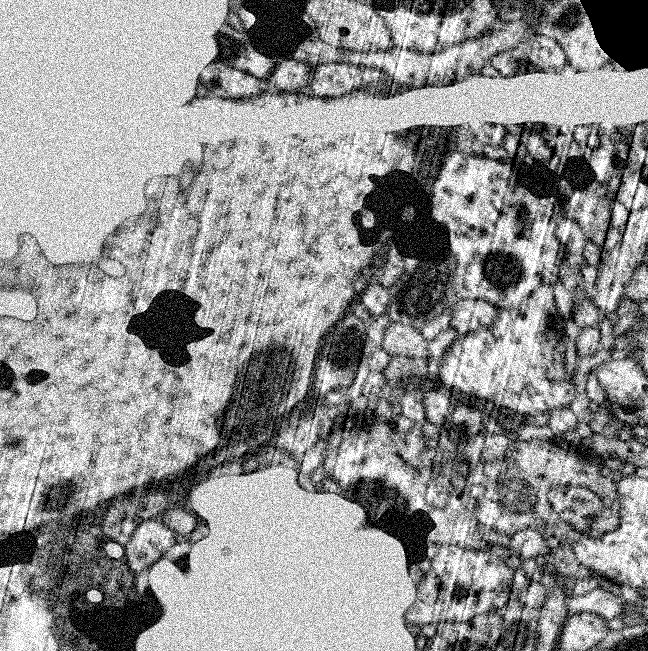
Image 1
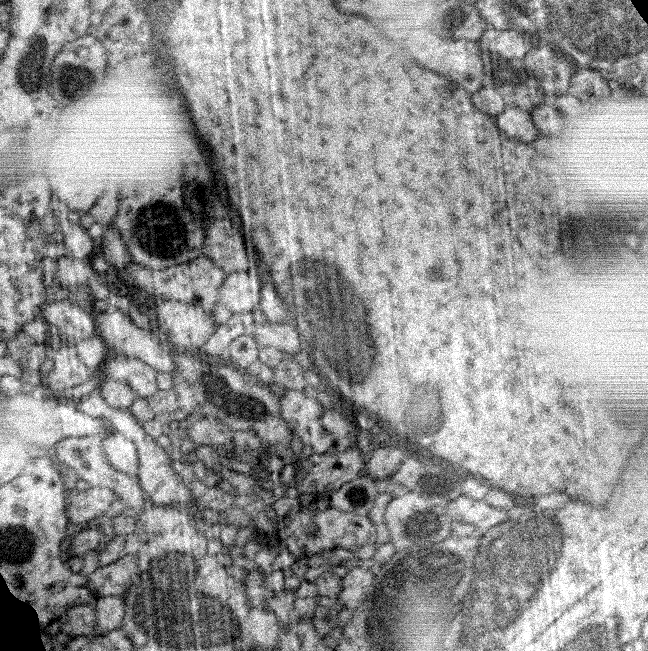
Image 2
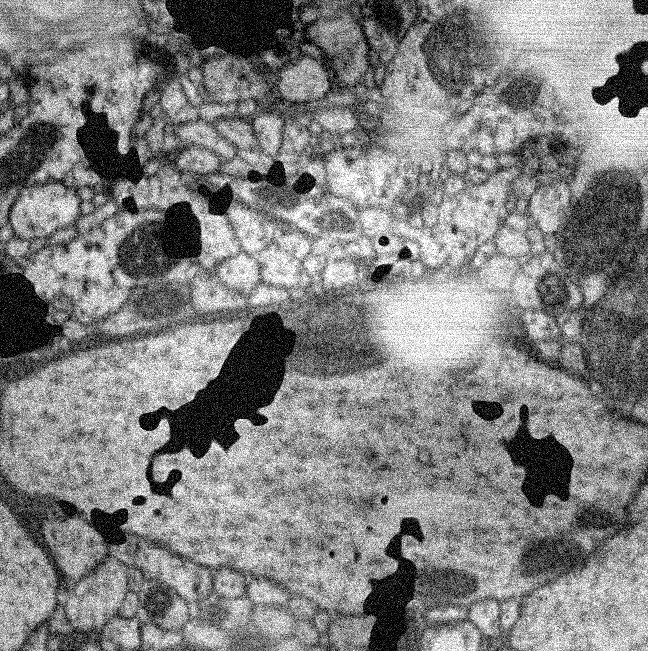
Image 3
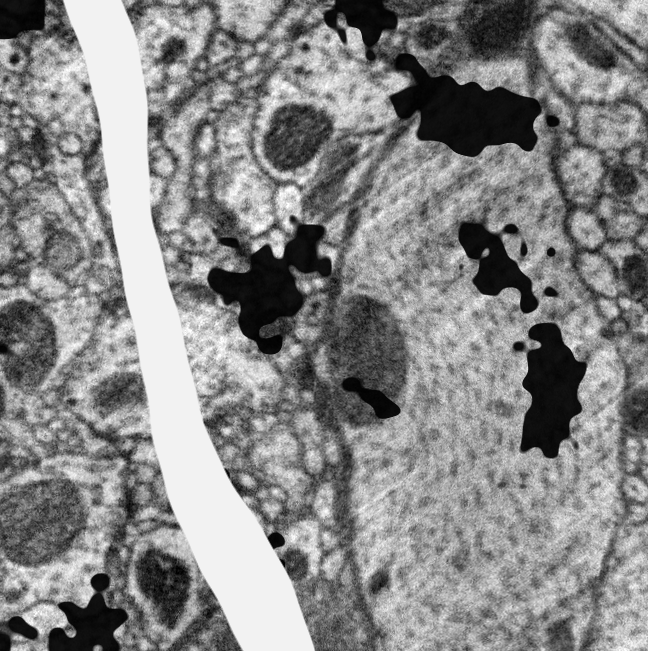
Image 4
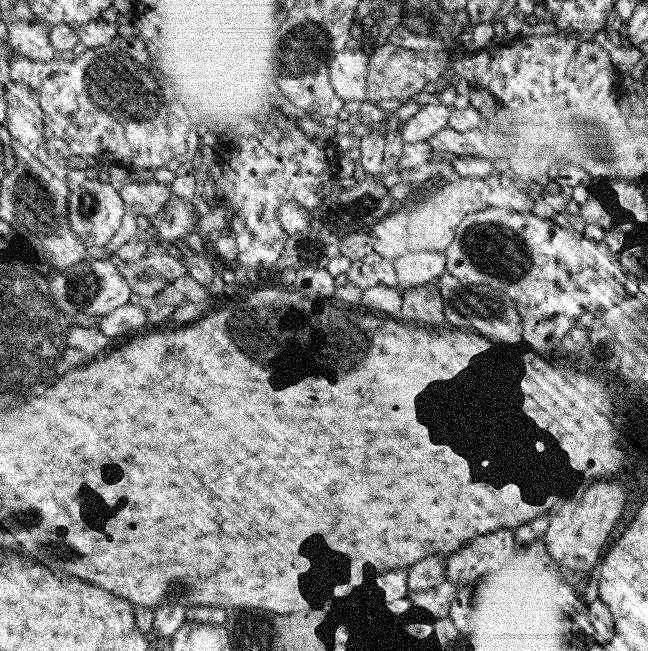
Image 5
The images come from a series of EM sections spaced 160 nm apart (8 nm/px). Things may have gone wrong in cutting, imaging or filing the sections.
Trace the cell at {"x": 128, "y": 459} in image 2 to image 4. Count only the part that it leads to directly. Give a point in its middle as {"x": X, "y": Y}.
{"x": 46, "y": 282}

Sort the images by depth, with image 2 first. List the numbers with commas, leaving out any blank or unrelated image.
2, 3, 5, 4, 1

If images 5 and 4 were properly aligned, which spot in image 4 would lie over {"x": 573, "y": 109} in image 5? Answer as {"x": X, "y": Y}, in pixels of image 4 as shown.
{"x": 153, "y": 52}

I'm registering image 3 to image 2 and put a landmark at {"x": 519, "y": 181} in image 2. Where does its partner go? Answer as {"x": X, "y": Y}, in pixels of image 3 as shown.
{"x": 319, "y": 568}

